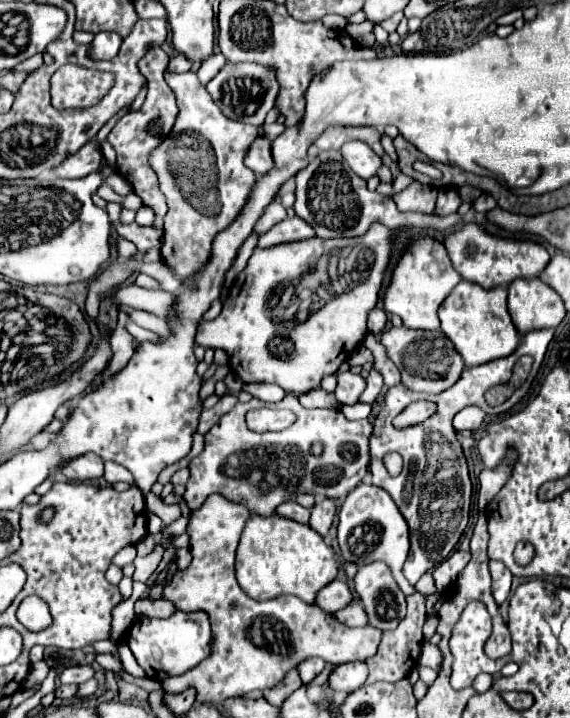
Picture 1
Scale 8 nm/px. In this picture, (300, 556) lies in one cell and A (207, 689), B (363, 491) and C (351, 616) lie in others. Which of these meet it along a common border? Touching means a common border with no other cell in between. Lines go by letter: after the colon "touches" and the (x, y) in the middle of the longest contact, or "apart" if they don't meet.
A: touches (248, 594)
B: touches (338, 557)
C: apart

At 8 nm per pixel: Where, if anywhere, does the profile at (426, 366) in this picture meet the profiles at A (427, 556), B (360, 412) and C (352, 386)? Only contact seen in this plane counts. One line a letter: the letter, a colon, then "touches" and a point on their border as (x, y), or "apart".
A: touches (451, 386)
B: apart
C: apart

